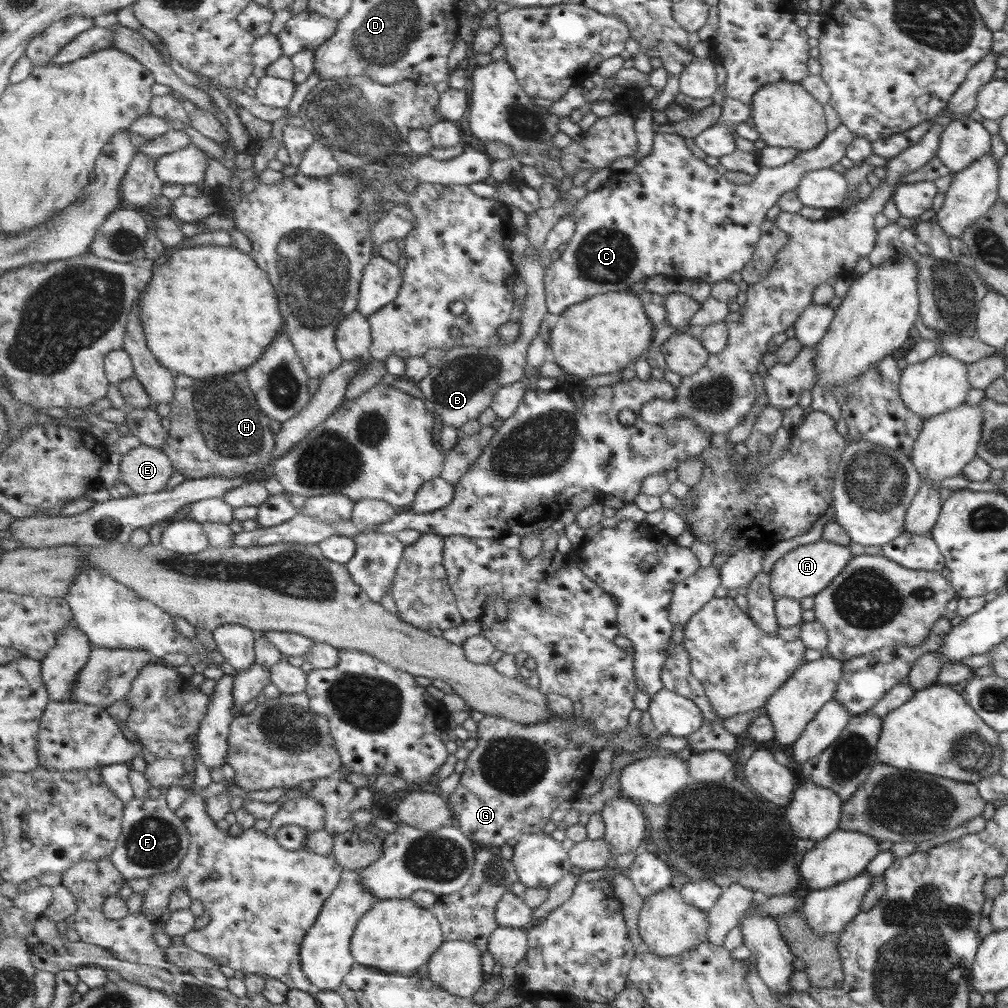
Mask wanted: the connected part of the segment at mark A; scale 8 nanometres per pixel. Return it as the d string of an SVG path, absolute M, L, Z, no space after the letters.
M820 539L809 544L799 545L783 554L775 561L768 572L769 594L773 600L787 598L799 601L804 597L812 597L821 592L834 576L851 560L848 545L830 543Z

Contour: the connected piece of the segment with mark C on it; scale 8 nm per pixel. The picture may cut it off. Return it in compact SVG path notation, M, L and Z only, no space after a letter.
M843 125L827 131L816 147L799 151L789 162L780 167L759 165L757 174L748 183L733 184L723 174L719 176L713 167L703 162L685 145L681 135L656 133L651 152L637 161L637 165L622 174L611 176L605 188L587 194L577 202L572 219L578 226L567 248L558 260L554 260L546 274L546 303L548 312L563 314L569 307L584 303L593 296L608 292L623 292L635 282L647 281L663 275L683 279L699 279L708 285L727 279L729 274L739 272L755 254L760 226L765 212L778 201L779 196L795 190L798 180L810 170L832 168L844 156L845 147L854 134Z

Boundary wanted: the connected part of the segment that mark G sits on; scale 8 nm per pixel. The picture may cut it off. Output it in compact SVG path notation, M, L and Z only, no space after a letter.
M553 693L548 695L548 703L550 704L550 708L552 708L552 712L556 714L556 717L552 721L547 721L546 723L528 725L495 715L486 715L478 722L478 744L465 760L466 768L464 769L454 792L446 797L448 804L452 809L453 825L459 827L467 836L469 836L469 838L471 838L471 840L473 840L473 842L475 842L475 844L477 844L477 846L495 850L500 846L505 846L505 844L514 847L516 844L520 843L520 840L524 835L541 833L543 828L547 826L547 822L551 820L553 810L559 808L561 802L565 802L565 800L572 802L577 797L577 791L589 778L590 769L595 762L597 752L592 746L584 748L583 744L573 742L573 740L569 740L569 736L567 736L567 730L565 730L566 720L568 720L570 716L574 716L573 712L575 712L575 708L573 708L575 704L573 704L573 701L574 700L571 700L568 696L563 696L562 694Z

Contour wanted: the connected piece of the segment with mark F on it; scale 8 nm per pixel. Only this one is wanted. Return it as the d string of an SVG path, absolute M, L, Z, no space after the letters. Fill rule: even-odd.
M164 796L154 799L148 797L144 801L134 798L127 802L123 826L124 830L110 859L125 880L177 871L190 849L191 833L175 811L167 806Z

